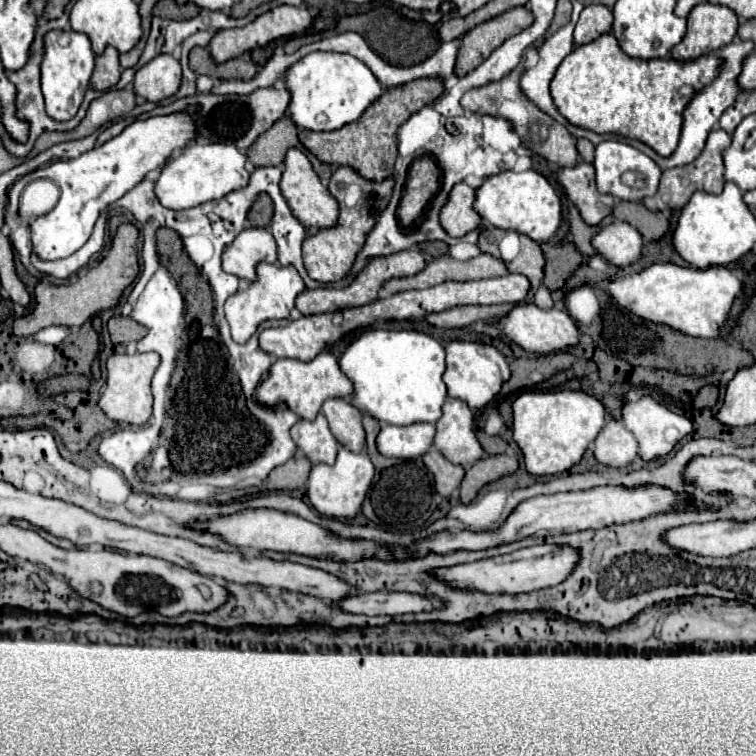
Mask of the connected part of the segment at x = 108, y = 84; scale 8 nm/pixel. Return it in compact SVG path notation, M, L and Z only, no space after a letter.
M107 47L103 55L95 61L95 71L91 77L91 87L95 91L107 91L115 87L121 79L121 65L119 65L119 51Z

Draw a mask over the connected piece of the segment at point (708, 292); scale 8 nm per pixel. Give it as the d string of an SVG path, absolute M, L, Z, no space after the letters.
M655 263L641 273L609 283L611 297L641 319L665 323L691 337L717 337L727 323L737 297L745 295L745 285L727 267L679 267L675 263Z

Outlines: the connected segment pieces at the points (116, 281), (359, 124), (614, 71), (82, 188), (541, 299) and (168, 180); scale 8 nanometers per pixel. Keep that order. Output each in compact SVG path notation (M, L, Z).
M123 223L119 225L115 237L113 237L113 245L107 253L107 257L93 269L89 269L83 277L79 277L75 283L69 285L51 285L41 281L37 285L37 305L33 309L33 313L17 319L13 323L13 333L19 337L31 337L35 335L39 329L45 329L49 325L67 325L67 327L79 327L83 325L89 317L93 317L99 311L111 309L119 303L119 297L123 293L123 289L127 285L133 283L133 279L139 273L139 265L137 265L137 237L139 231L133 223Z
M423 77L401 87L385 91L361 119L337 129L337 131L301 131L301 143L323 163L337 167L353 167L361 177L371 181L383 181L393 173L397 159L397 129L419 109L433 103L445 91L443 81L437 77Z
M601 35L597 41L575 47L559 65L551 95L559 113L581 129L595 133L617 133L629 139L639 139L659 155L669 157L679 143L683 111L693 97L681 95L683 85L693 85L695 91L705 89L721 73L721 57L705 55L691 63L675 59L633 59L617 45L613 35Z
M169 113L169 115L133 121L105 145L95 147L77 159L51 161L47 165L41 165L33 173L27 173L19 181L15 181L15 185L9 191L7 209L17 211L21 191L25 189L27 183L35 181L37 177L47 177L59 183L61 189L59 203L47 215L33 219L29 223L29 229L31 229L33 249L41 259L53 261L53 259L69 257L85 245L101 211L113 201L121 199L125 193L129 193L129 189L139 185L147 173L161 169L177 149L183 149L189 141L193 141L195 139L193 129L197 129L197 125L193 125L193 117L189 117L189 113Z
M541 285L541 287L537 289L537 293L535 293L535 305L541 307L541 309L551 309L551 307L553 307L551 291L549 291L545 285Z
M189 143L179 155L175 155L163 169L155 183L155 193L161 205L167 209L191 209L207 201L217 201L231 191L243 189L249 183L249 171L245 169L247 155L235 145L221 143Z

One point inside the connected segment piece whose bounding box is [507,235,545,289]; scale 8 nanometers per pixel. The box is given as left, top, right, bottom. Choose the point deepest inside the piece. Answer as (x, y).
(530, 262)

